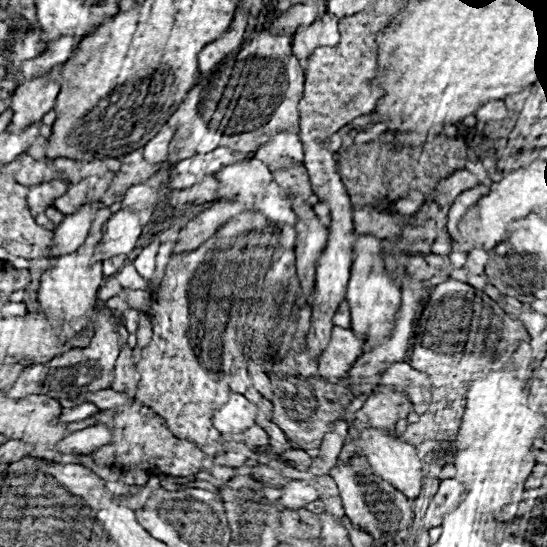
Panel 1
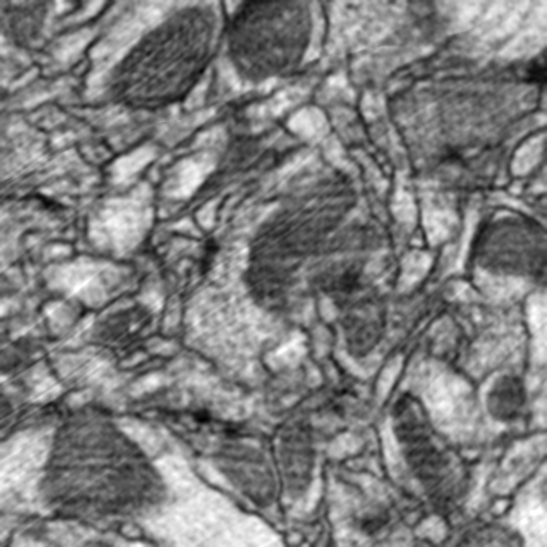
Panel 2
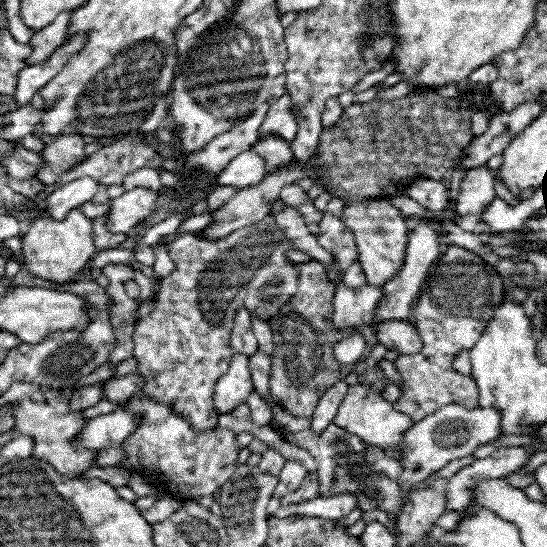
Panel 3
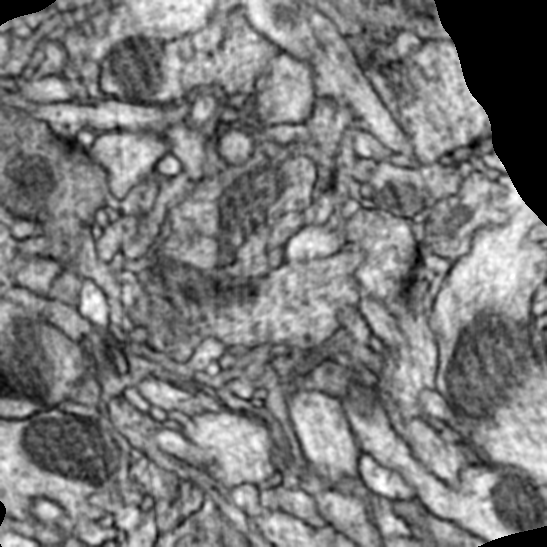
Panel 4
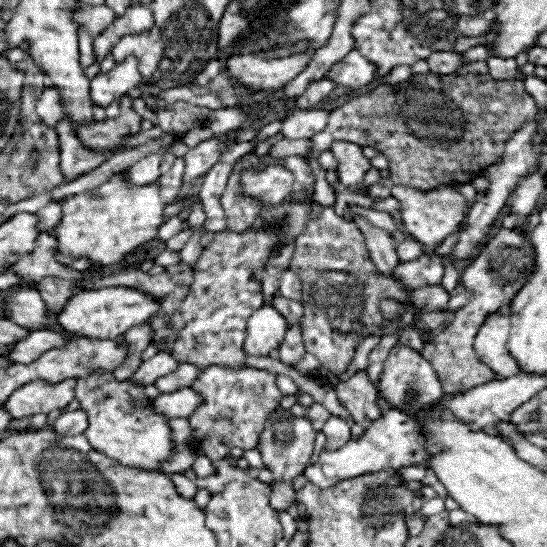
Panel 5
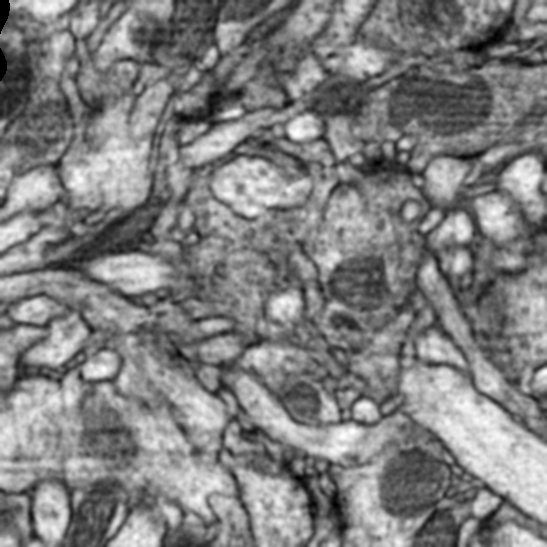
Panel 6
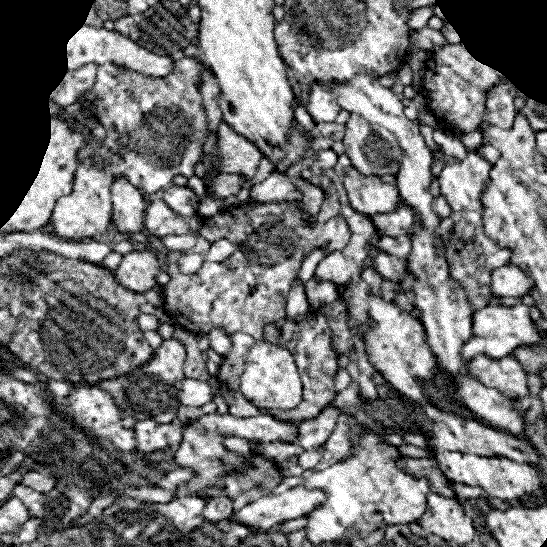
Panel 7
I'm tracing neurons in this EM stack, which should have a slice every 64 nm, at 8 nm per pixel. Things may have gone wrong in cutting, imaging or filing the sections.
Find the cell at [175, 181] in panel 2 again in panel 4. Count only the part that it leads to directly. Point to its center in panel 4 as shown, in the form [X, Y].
[166, 394]

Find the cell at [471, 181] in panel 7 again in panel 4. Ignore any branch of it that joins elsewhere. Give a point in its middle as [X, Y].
[406, 371]

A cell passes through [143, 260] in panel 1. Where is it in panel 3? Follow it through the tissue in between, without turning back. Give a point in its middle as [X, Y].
[145, 256]

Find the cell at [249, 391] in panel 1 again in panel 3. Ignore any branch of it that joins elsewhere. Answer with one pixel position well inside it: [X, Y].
[242, 340]

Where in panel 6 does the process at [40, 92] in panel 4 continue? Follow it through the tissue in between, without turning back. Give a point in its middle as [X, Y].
[521, 179]

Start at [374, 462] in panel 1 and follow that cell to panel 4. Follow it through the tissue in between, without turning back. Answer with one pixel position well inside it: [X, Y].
[288, 93]

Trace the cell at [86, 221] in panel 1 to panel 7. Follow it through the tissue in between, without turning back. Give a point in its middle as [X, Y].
[263, 513]

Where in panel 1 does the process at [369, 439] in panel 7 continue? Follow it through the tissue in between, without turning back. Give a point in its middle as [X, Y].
[70, 294]

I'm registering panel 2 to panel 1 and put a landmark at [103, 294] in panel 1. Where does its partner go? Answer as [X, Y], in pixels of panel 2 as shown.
[154, 239]

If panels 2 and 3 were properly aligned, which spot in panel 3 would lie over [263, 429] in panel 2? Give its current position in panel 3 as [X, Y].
[212, 488]

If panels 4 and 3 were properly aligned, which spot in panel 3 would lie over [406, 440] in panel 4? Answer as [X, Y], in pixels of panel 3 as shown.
[12, 391]

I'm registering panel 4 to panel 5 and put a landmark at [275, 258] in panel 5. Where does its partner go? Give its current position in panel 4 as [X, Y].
[228, 282]

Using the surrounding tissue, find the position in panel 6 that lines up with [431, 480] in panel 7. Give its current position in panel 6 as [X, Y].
[71, 206]

